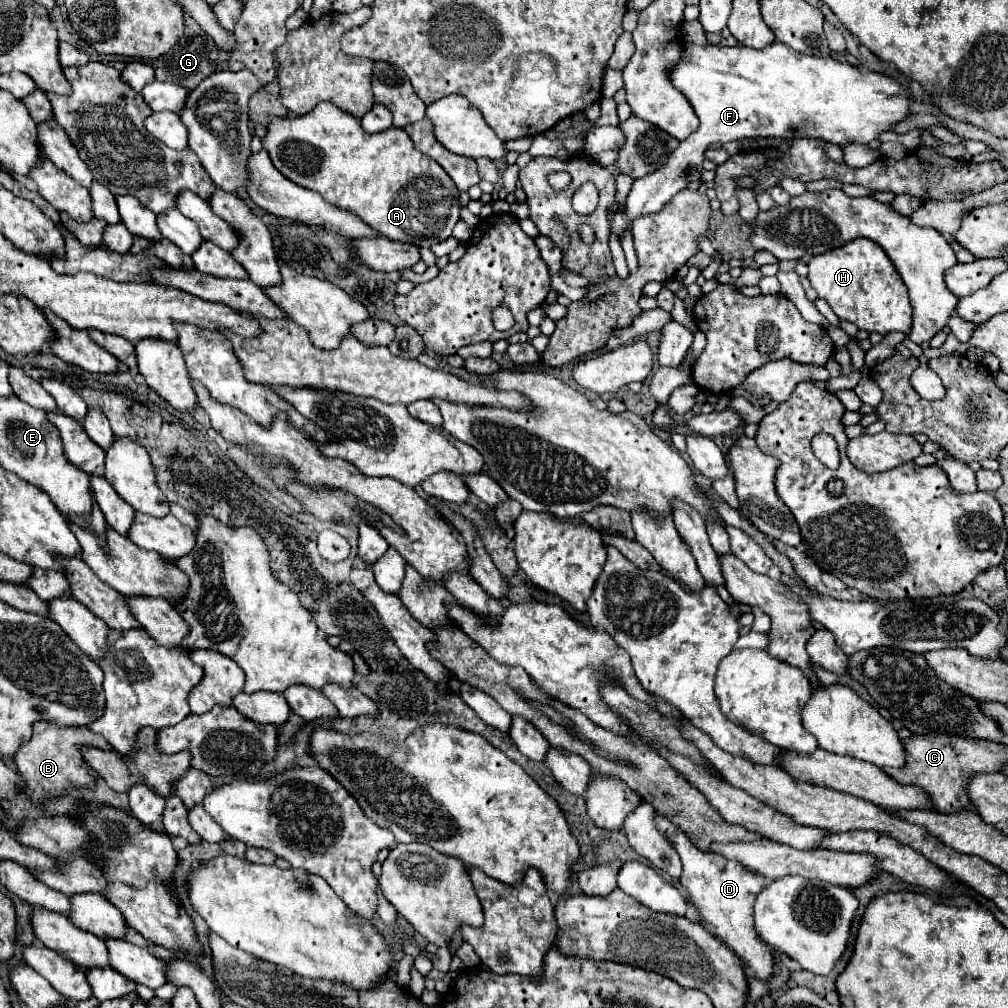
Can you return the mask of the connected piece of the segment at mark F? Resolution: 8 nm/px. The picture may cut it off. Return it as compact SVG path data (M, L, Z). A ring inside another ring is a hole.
M685 42L681 50L679 62L669 70L669 78L673 86L683 92L683 96L689 100L693 106L695 114L699 116L701 124L699 128L679 144L679 148L669 156L669 160L655 170L653 174L645 178L637 178L629 190L627 196L627 208L625 212L617 212L613 220L615 232L621 236L623 230L633 222L633 218L645 216L645 214L655 214L659 212L677 192L687 188L689 182L701 178L703 170L703 152L711 144L725 144L731 140L745 140L745 138L821 138L831 144L869 144L875 140L881 132L891 130L891 124L903 120L909 116L909 104L913 102L905 88L895 82L889 76L869 72L869 70L859 70L845 60L835 60L831 56L819 58L819 56L807 56L799 54L797 50L773 42L761 50L745 48L745 46L697 46L693 42Z

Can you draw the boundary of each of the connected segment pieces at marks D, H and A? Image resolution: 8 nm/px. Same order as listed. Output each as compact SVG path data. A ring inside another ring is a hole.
M657 816L657 828L669 840L669 844L677 850L683 862L681 886L689 892L691 904L697 910L697 920L709 926L709 932L725 942L735 954L749 966L749 970L757 978L773 976L773 956L771 948L761 942L757 932L753 930L753 902L761 892L763 876L753 874L753 870L745 870L739 862L721 858L719 854L701 852L681 828L677 828L667 816Z
M855 238L839 248L833 248L821 256L813 256L809 266L809 282L817 290L819 298L827 300L833 312L847 322L853 322L867 332L903 332L911 330L911 304L889 256L873 240Z
M321 102L309 114L297 118L271 116L267 124L267 136L261 142L269 152L273 166L285 178L303 188L319 192L325 202L353 212L367 226L389 240L429 248L435 242L447 240L459 220L459 190L455 182L433 158L415 150L411 138L405 136L405 130L401 128L389 128L381 134L367 134L361 128L359 118L339 110L331 102Z

